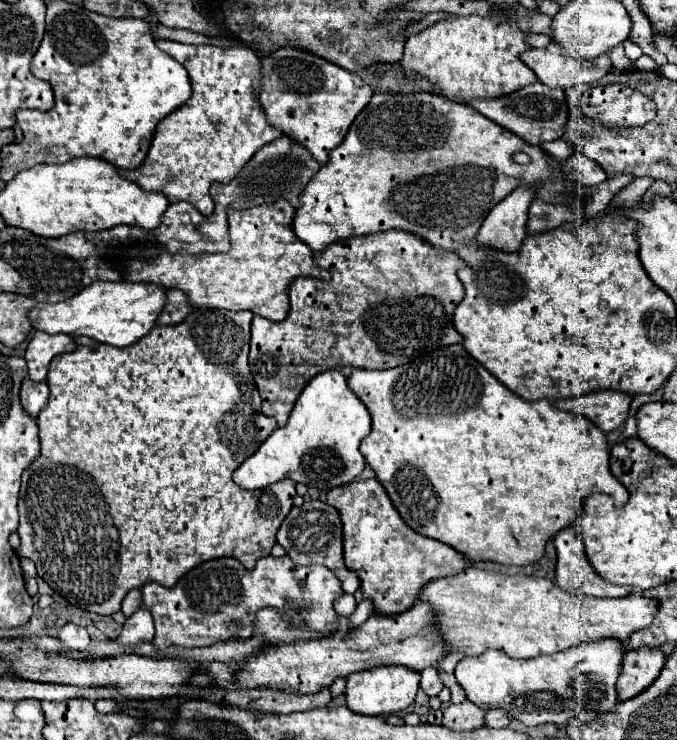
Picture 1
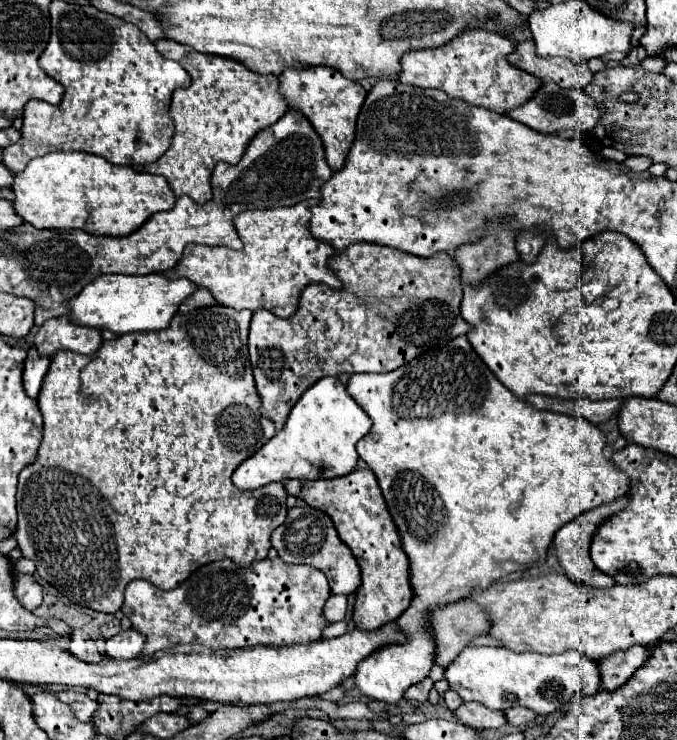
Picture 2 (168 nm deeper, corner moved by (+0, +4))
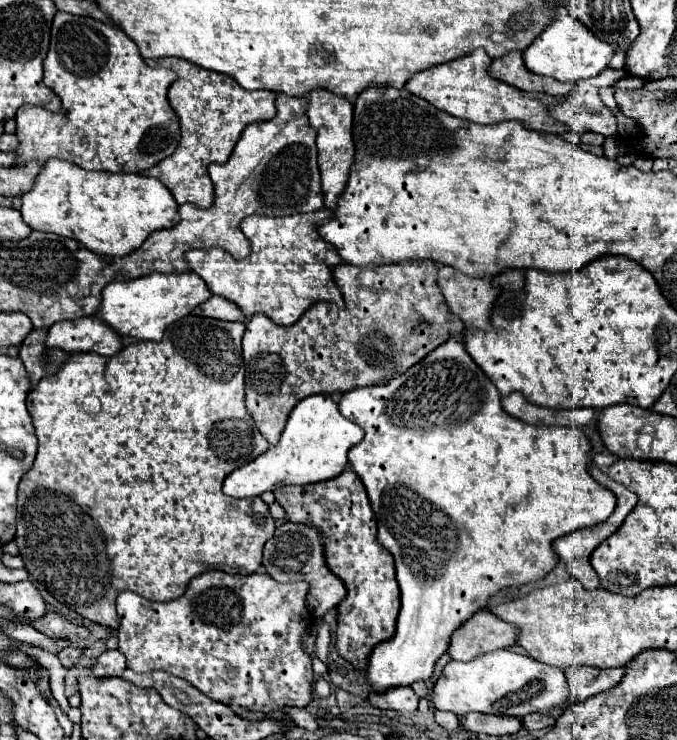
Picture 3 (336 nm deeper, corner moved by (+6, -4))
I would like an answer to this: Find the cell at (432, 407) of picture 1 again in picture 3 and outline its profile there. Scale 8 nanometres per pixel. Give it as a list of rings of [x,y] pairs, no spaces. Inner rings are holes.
[[[456,339],[446,341],[444,345],[434,349],[430,355],[426,355],[420,363],[416,363],[414,367],[410,367],[406,373],[398,375],[396,379],[390,379],[388,383],[356,387],[356,389],[342,393],[338,407],[346,419],[360,425],[366,433],[366,437],[350,449],[348,461],[368,491],[368,497],[370,497],[370,503],[372,503],[372,509],[374,509],[374,515],[378,521],[378,541],[392,553],[392,557],[396,561],[396,579],[398,579],[400,593],[402,593],[402,607],[400,607],[398,623],[396,623],[396,633],[392,639],[382,641],[374,647],[368,667],[366,667],[366,683],[370,685],[370,691],[374,691],[374,693],[384,693],[394,687],[406,687],[416,681],[428,681],[434,673],[436,661],[448,649],[450,633],[454,633],[454,629],[462,621],[466,621],[466,617],[484,609],[488,599],[502,587],[524,585],[524,583],[542,579],[558,563],[558,557],[552,551],[554,539],[558,539],[566,533],[572,533],[580,527],[592,527],[596,523],[602,523],[604,519],[608,519],[612,515],[612,511],[616,507],[614,493],[608,491],[604,485],[600,485],[588,473],[588,467],[592,463],[592,445],[590,445],[588,437],[580,429],[528,425],[528,423],[522,423],[520,419],[508,415],[502,409],[496,387],[490,383],[490,379],[484,375],[484,371],[472,361],[472,357],[468,357],[464,345]]]

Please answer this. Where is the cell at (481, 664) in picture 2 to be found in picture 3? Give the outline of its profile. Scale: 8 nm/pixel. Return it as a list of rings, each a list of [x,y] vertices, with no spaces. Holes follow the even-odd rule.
[[[498,649],[492,653],[478,655],[468,663],[450,661],[444,667],[442,677],[436,681],[432,693],[432,703],[436,709],[452,711],[458,717],[470,711],[524,717],[528,713],[550,711],[558,705],[568,703],[570,699],[572,699],[572,689],[564,669],[550,667],[528,655],[518,655],[508,649]]]

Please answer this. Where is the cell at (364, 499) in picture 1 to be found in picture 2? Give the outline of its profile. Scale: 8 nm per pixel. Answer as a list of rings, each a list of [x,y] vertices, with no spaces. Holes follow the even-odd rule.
[[[354,469],[352,473],[340,477],[340,479],[320,479],[320,481],[302,481],[300,499],[304,499],[306,505],[324,511],[334,521],[334,527],[338,529],[340,539],[352,549],[360,573],[362,573],[362,585],[356,591],[356,603],[354,603],[354,625],[358,629],[378,629],[380,625],[386,625],[388,621],[396,621],[410,605],[412,601],[412,587],[408,577],[408,557],[400,545],[400,537],[396,531],[396,525],[386,509],[382,491],[378,487],[378,481],[370,469]]]

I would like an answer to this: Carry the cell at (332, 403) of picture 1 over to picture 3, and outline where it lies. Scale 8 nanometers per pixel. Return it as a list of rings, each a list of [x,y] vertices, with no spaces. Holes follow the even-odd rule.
[[[310,395],[302,399],[290,413],[288,423],[276,445],[270,445],[266,453],[232,471],[224,481],[224,493],[230,497],[254,497],[270,491],[272,485],[310,485],[338,477],[346,463],[348,451],[364,439],[364,431],[350,423],[332,401],[330,395]]]

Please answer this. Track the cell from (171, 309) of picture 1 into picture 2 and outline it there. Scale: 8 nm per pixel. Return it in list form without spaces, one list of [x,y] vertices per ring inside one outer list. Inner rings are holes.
[[[198,289],[196,293],[192,293],[192,295],[180,305],[180,313],[188,313],[188,311],[192,311],[192,309],[208,307],[208,305],[218,305],[218,301],[210,295],[208,289]]]

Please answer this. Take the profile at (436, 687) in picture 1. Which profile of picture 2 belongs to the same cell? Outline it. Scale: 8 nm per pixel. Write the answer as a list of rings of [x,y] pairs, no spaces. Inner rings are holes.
[[[426,677],[424,681],[420,681],[420,683],[416,683],[416,685],[412,685],[412,689],[408,689],[408,693],[404,695],[404,699],[408,699],[408,701],[420,701],[420,703],[424,703],[424,701],[428,701],[428,693],[430,693],[430,689],[432,689],[432,681]]]

